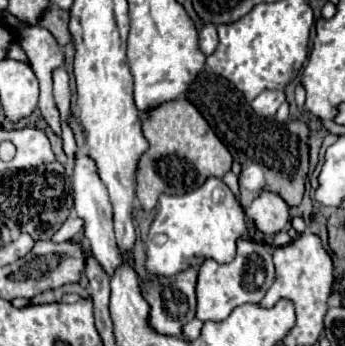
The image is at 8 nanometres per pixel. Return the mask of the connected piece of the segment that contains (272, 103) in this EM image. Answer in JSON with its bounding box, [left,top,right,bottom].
[251,90,285,116]

